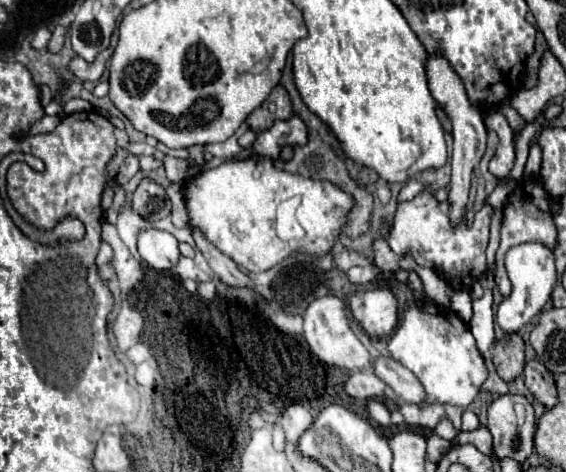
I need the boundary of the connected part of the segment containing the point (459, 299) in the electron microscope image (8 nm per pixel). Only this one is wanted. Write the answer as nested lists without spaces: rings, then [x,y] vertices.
[[[458,289],[458,291],[452,295],[450,309],[452,309],[464,323],[470,323],[470,319],[472,319],[472,301],[470,301],[470,295],[468,295],[466,291]]]

